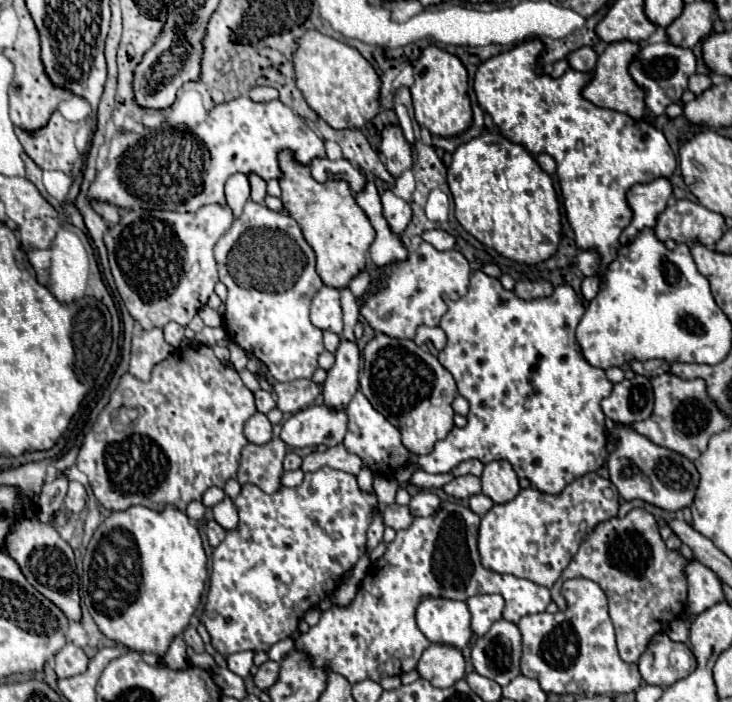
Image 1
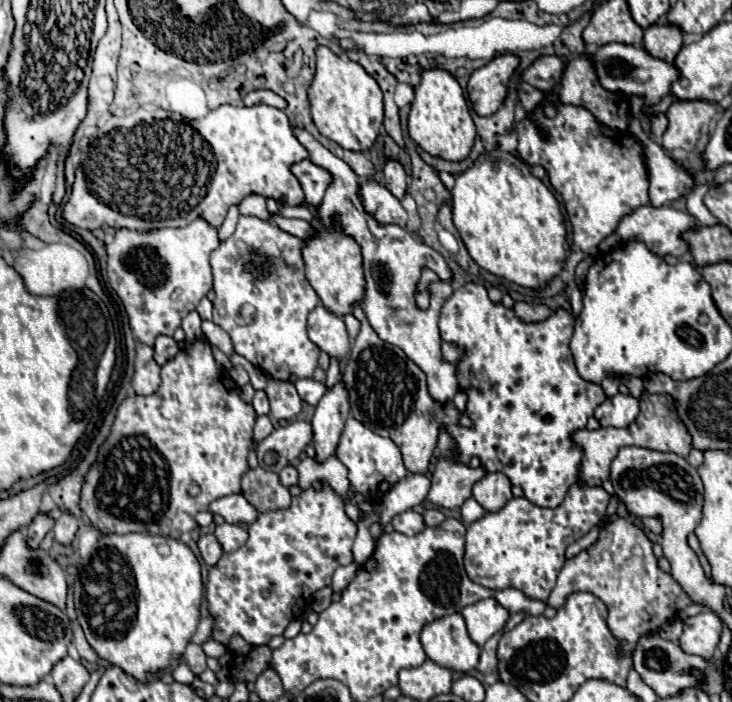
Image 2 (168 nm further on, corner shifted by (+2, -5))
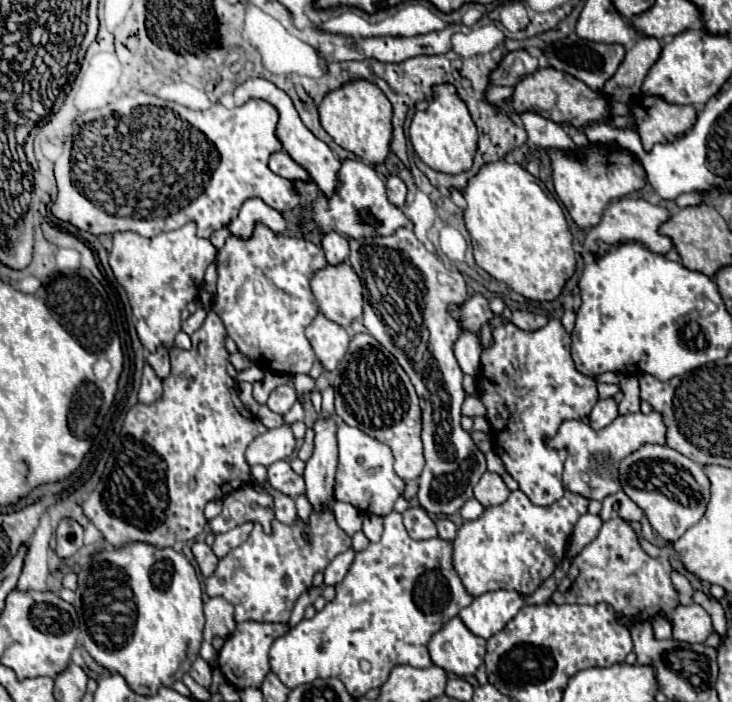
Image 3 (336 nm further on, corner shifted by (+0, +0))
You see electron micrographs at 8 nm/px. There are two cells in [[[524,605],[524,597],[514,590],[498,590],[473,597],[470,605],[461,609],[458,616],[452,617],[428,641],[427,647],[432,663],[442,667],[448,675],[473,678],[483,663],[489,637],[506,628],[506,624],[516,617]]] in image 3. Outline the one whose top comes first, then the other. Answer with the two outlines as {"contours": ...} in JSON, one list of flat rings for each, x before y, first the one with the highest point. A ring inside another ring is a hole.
{"contours":[[[498,590,473,597,470,605,461,609,458,616,470,632,489,640,506,628,524,605,525,600,520,593]],[[460,616,452,617,427,643,432,663,448,675,473,678,486,655,487,640,470,632]]]}

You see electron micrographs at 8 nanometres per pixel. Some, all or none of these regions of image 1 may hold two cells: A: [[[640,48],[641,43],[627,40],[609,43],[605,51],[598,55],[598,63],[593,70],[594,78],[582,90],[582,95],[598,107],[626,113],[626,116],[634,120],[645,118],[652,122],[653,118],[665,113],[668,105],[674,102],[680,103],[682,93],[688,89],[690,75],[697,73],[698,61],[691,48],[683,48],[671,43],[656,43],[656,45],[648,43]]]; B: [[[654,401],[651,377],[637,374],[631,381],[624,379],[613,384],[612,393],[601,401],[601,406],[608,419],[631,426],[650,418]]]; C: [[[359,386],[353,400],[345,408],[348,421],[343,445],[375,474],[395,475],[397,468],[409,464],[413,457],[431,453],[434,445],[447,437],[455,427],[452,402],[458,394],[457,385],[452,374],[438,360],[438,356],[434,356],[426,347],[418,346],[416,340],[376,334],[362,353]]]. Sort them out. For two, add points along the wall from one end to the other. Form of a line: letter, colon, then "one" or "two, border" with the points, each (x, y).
A: two, border (639, 48), (628, 70), (645, 95), (648, 110), (645, 117)
B: one
C: two, border (360, 387), (366, 399), (400, 433), (401, 443), (412, 457)

